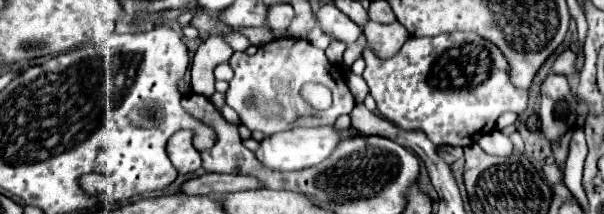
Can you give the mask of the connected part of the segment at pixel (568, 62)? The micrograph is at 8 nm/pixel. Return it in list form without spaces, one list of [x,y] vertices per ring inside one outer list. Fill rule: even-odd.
[[[568,49],[568,51],[560,53],[558,59],[554,61],[552,73],[560,73],[560,75],[566,75],[566,77],[572,77],[572,75],[576,75],[574,63],[576,63],[576,57],[574,57],[574,53]]]

